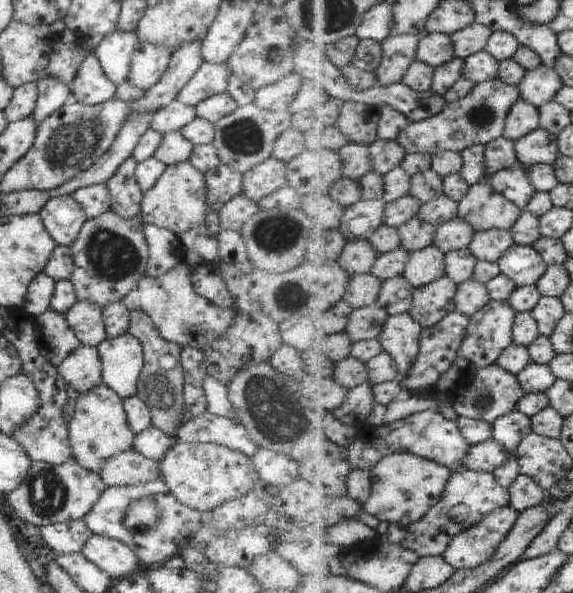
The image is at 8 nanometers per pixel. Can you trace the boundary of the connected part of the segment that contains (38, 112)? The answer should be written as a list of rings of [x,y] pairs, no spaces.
[[[44,75],[35,83],[38,96],[31,117],[39,125],[45,118],[64,106],[64,102],[66,102],[66,98],[71,92],[68,84],[64,84],[54,77]]]

